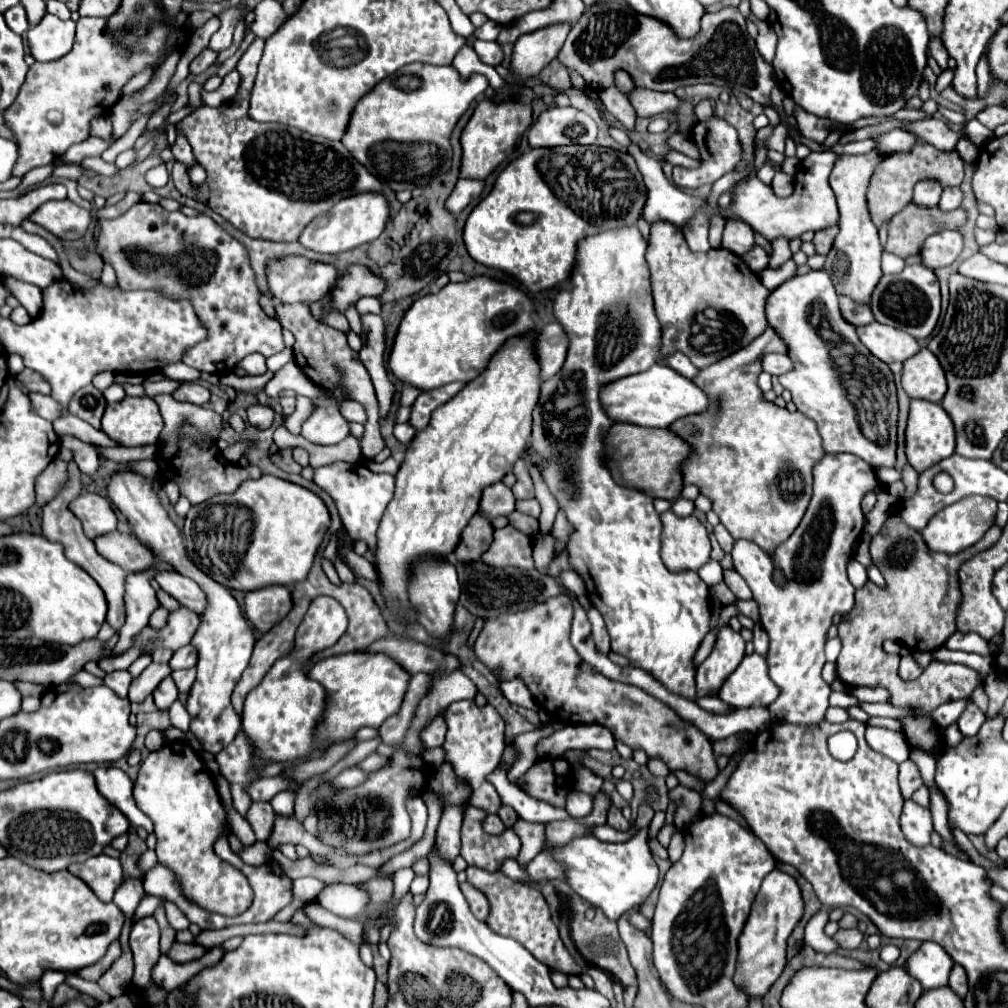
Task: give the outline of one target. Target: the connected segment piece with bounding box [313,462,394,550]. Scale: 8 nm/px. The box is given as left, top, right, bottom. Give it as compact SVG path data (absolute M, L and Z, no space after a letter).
M336 462L330 466L314 469L313 482L326 490L342 516L344 528L348 530L350 538L362 538L366 540L370 550L376 550L376 530L382 520L382 514L392 500L394 494L394 476L392 474L376 474L368 470L362 462L348 464L348 462Z

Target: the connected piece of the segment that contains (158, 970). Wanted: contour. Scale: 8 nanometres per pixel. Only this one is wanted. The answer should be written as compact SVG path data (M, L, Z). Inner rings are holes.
M216 946L210 952L206 952L202 958L186 962L186 964L176 964L174 960L164 960L160 956L160 960L156 962L156 966L152 968L152 982L158 984L158 986L162 986L162 988L166 988L166 990L174 990L176 986L188 982L200 970L218 964L222 960L224 952L226 950L222 946ZM170 986L174 986L174 988L170 988Z

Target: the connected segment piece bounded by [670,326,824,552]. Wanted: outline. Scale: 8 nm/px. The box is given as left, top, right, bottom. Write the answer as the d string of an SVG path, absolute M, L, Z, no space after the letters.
M768 326L766 332L754 338L746 348L700 370L694 382L710 396L708 412L680 418L670 426L670 430L682 436L696 450L696 454L692 454L688 462L684 462L684 484L694 484L704 496L712 498L712 510L720 516L720 522L736 540L752 540L762 550L774 552L776 546L790 538L808 508L812 496L812 468L816 462L820 462L824 450L816 422L800 412L788 412L786 408L778 408L772 402L762 400L762 390L758 388L756 380L762 372L760 360L764 354L770 352L786 354L788 350L776 330Z

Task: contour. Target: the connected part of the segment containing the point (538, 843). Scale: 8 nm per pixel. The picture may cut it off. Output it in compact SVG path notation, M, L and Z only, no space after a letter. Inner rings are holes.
M518 818L516 824L512 826L512 830L522 840L522 850L520 850L518 862L526 864L540 852L542 844L544 844L544 824L540 824L540 822L526 822L526 820Z

